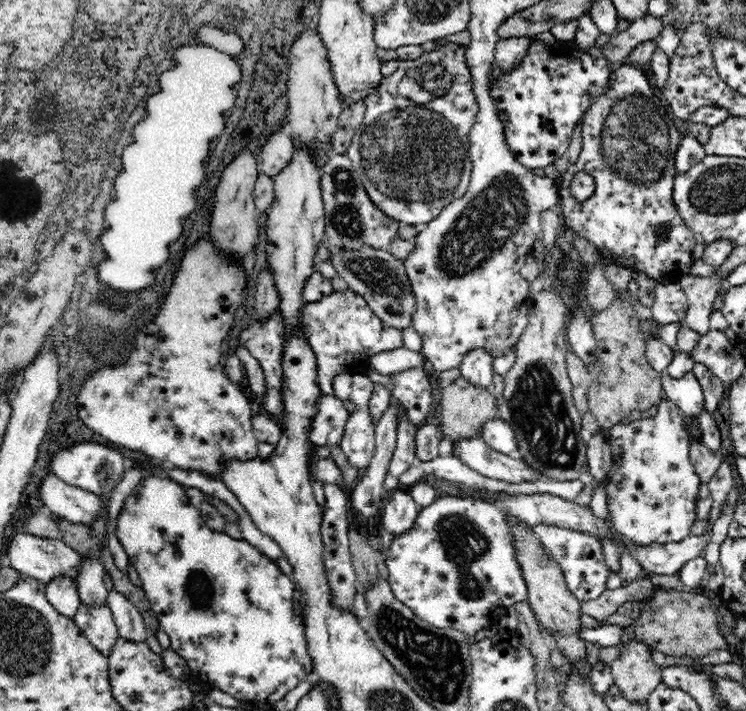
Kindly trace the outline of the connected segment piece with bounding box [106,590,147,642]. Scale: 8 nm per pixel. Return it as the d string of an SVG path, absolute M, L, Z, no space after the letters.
M112 590L108 592L106 604L113 612L119 636L132 642L145 642L147 632L143 616L124 595Z

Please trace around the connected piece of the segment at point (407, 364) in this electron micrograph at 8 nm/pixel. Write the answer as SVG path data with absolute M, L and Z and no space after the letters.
M400 347L370 356L366 366L383 375L396 374L396 372L404 372L410 368L423 369L424 356L419 352L408 350L406 347Z

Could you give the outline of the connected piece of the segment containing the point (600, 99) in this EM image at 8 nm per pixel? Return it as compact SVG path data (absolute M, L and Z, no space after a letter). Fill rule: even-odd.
M622 62L618 65L618 70L616 70L616 72L612 70L612 73L608 76L607 83L603 86L603 91L589 106L588 112L585 112L584 116L582 116L582 148L579 158L575 163L569 164L567 171L559 177L560 180L556 180L560 214L567 228L573 230L574 236L577 236L577 238L584 238L592 243L592 246L596 247L596 250L603 258L607 258L611 260L612 263L629 268L634 272L642 272L652 277L652 279L656 280L658 283L679 284L685 276L691 274L690 267L694 261L692 258L692 250L694 250L694 246L697 244L693 232L689 230L686 223L680 217L675 201L673 200L673 182L678 173L675 169L675 156L679 148L681 134L680 131L676 129L676 126L674 126L674 121L670 118L670 115L668 115L668 111L666 111L660 99L652 92L652 86L648 84L646 74L644 74L642 70L638 70L638 68L632 68L632 65L634 65L634 63ZM576 172L585 172L595 178L595 189L592 196L589 196L583 201L576 201L574 195L570 193L569 185ZM659 226L669 226L670 229L662 229L661 235L658 235L657 228Z

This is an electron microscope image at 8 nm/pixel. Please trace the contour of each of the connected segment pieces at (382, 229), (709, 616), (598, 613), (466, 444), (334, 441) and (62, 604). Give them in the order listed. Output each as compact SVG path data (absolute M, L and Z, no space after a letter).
M333 153L328 162L321 167L321 197L324 207L325 240L329 247L360 249L368 244L372 248L390 250L392 240L398 238L400 223L387 218L385 214L373 206L372 199L364 188L360 174L350 157L343 153Z
M656 588L649 599L640 603L640 616L633 624L633 634L651 649L668 656L688 656L694 660L704 658L712 650L729 650L729 644L718 625L717 610L710 603L707 593Z
M620 587L604 589L596 600L588 600L580 603L582 614L588 614L598 621L604 622L607 616L614 614L621 604L634 600L634 594L630 594L630 588Z
M482 438L461 439L453 443L453 455L482 476L495 478L510 485L522 485L538 481L540 475L524 463L493 450Z
M322 394L318 400L318 411L309 429L309 438L315 447L341 445L345 425L351 415L335 395Z
M58 577L45 585L45 595L49 603L68 618L73 618L81 604L75 582L74 578Z

